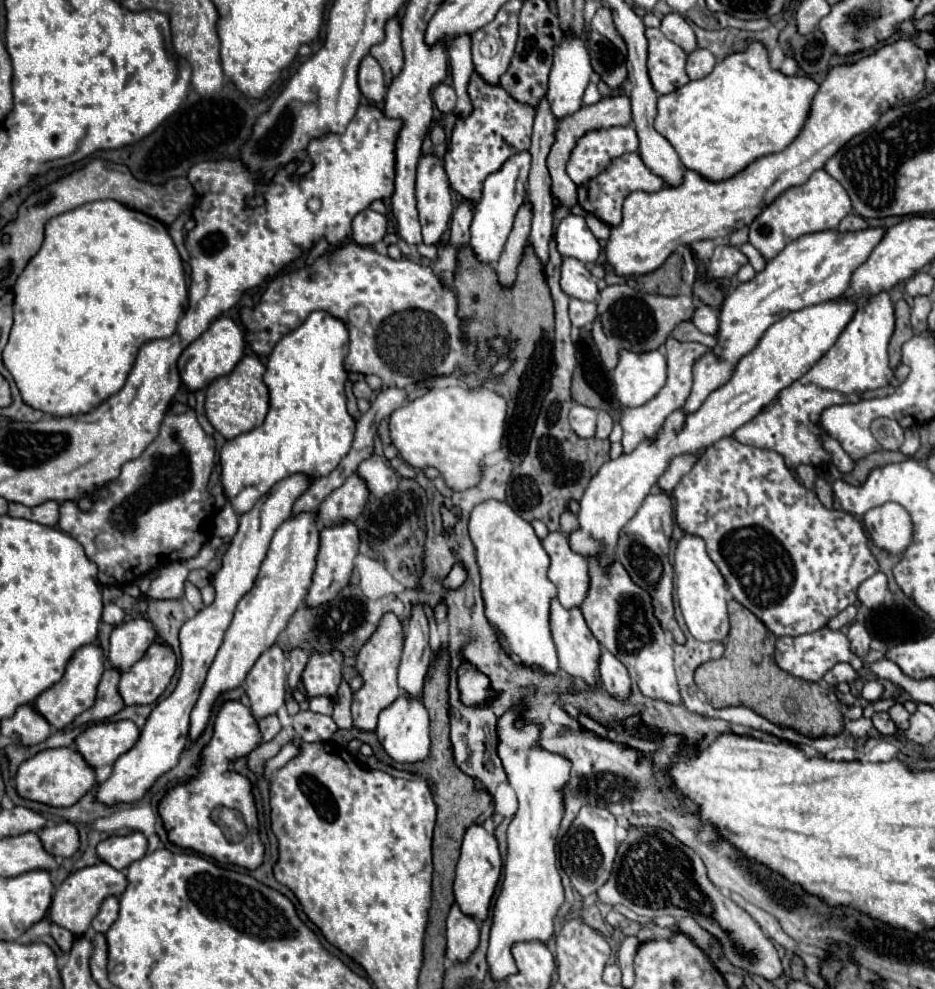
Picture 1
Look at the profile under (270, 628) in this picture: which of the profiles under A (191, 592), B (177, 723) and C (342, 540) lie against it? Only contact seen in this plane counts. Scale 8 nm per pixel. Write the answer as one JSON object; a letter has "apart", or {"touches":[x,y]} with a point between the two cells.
{"A":"apart","B":{"touches":[230,623]},"C":{"touches":[315,565]}}

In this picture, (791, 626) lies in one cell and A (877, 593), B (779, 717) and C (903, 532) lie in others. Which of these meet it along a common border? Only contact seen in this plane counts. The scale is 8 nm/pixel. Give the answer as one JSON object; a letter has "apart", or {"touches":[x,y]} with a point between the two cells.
{"A":{"touches":[861,583]},"B":{"touches":[761,621]},"C":{"touches":[864,528]}}

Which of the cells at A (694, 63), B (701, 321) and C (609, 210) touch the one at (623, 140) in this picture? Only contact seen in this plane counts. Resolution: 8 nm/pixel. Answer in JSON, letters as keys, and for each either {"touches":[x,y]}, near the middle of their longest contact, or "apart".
{"A":"apart","B":"apart","C":{"touches":[608,166]}}

